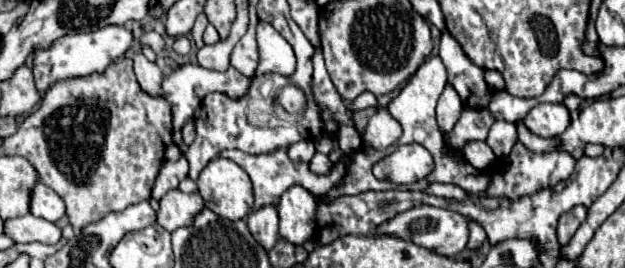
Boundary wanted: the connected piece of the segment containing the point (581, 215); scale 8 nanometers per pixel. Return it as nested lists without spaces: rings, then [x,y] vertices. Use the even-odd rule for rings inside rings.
[[[576,206],[576,208],[572,208],[572,210],[568,210],[568,212],[564,212],[564,214],[560,216],[558,230],[556,230],[558,242],[560,242],[560,250],[572,240],[574,232],[576,232],[578,226],[584,222],[584,218],[586,218],[586,208],[584,208],[584,206]]]

